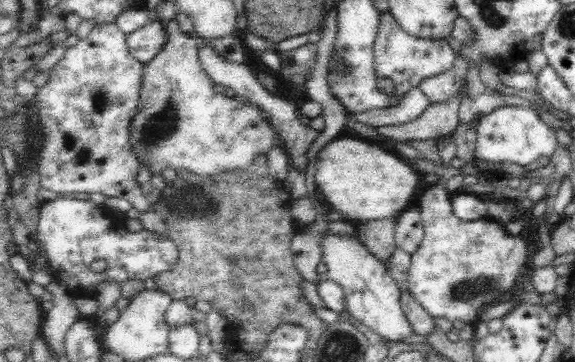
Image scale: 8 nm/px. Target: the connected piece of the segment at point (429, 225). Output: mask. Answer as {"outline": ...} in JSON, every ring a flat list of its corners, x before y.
{"outline":[[437,179,436,185,419,196,418,206,424,223,424,238,411,257,407,290,431,318,445,318,456,326,476,325,480,321,482,310,487,305,499,303,497,301,501,299,501,295,513,289,515,281,524,277,522,269,532,256,529,255,525,239,521,238,520,234,509,234,504,223,492,216,485,215,475,221,459,219,453,213,451,197,445,191,445,183,444,180]]}

